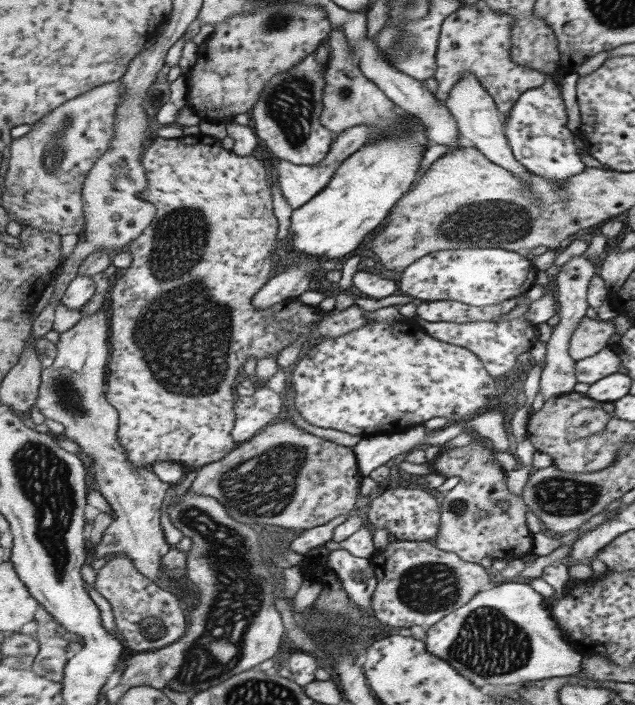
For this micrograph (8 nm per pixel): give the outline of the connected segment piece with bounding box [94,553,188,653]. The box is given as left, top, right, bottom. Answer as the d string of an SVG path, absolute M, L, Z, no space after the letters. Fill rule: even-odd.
M113 553L112 557L98 570L94 584L96 590L111 604L118 632L132 650L143 653L163 649L167 645L177 643L186 635L188 621L179 597L160 587L142 573L127 554Z

